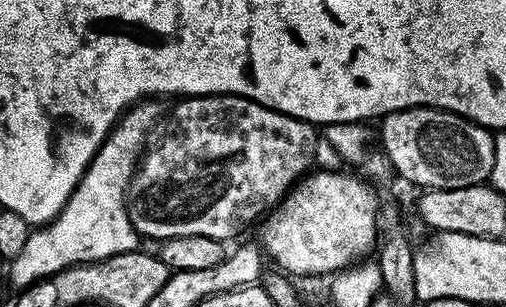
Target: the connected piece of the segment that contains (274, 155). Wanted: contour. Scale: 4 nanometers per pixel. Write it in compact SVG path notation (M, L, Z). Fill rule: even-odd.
M197 95L176 103L179 104L172 109L159 144L140 159L127 187L127 216L140 236L162 241L200 235L228 241L254 219L262 220L312 170L316 128L304 119L295 119L240 95Z

